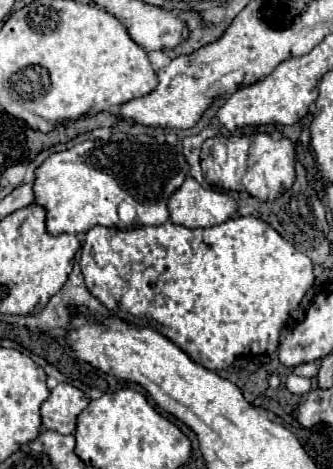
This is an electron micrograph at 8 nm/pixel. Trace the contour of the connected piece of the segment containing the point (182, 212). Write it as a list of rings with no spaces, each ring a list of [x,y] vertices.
[[[191,176],[179,186],[179,192],[171,194],[167,208],[171,222],[185,228],[211,228],[237,212],[237,204],[229,194],[203,188]]]

